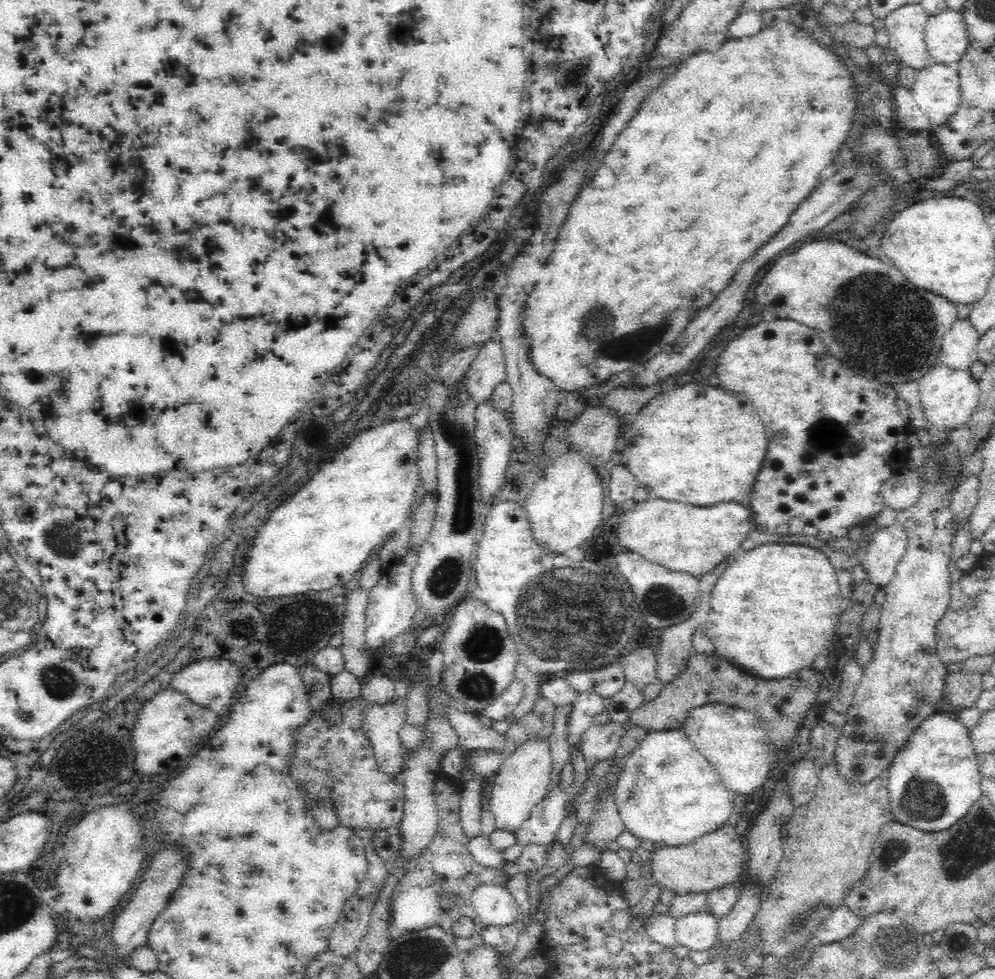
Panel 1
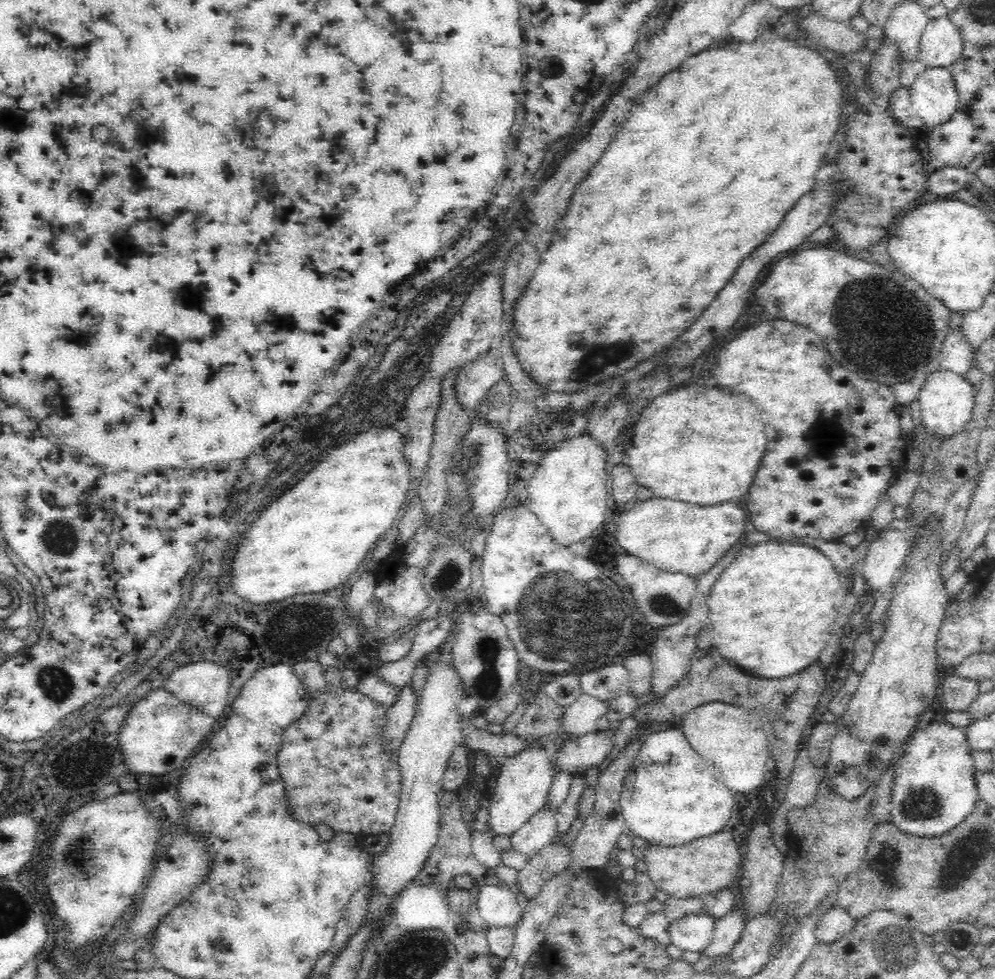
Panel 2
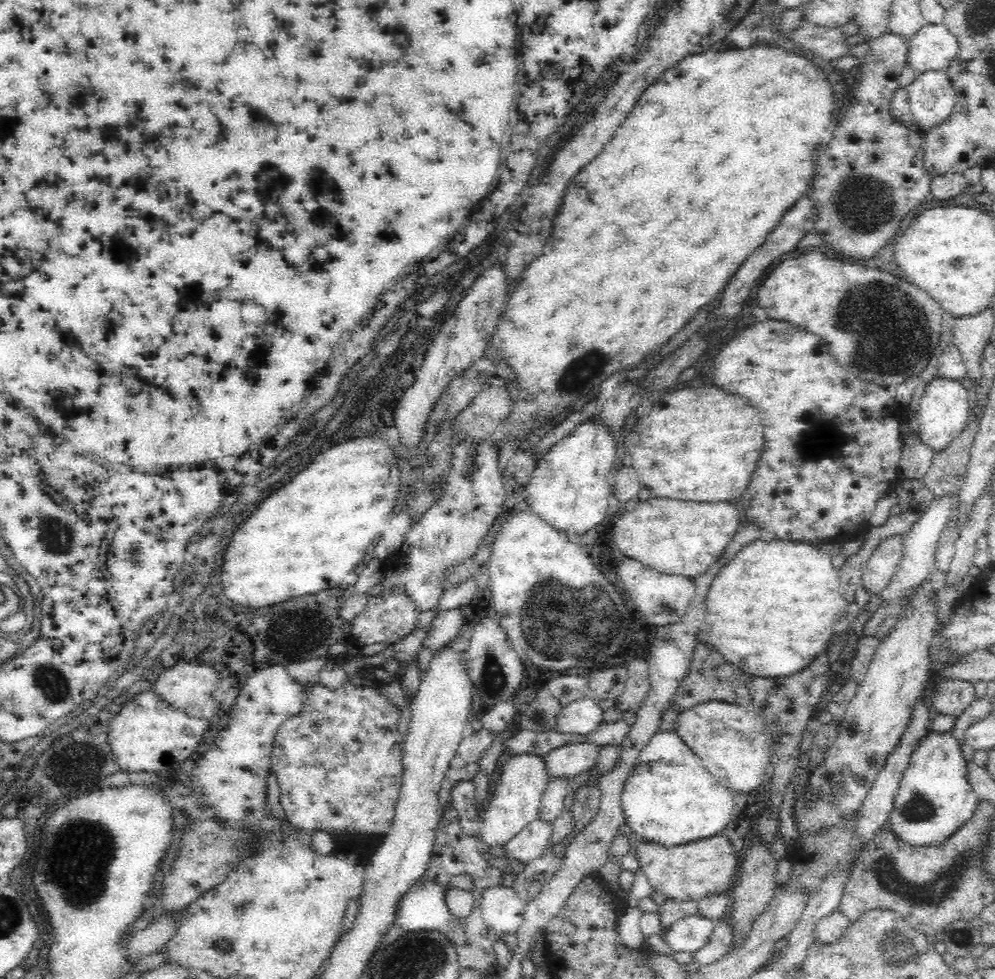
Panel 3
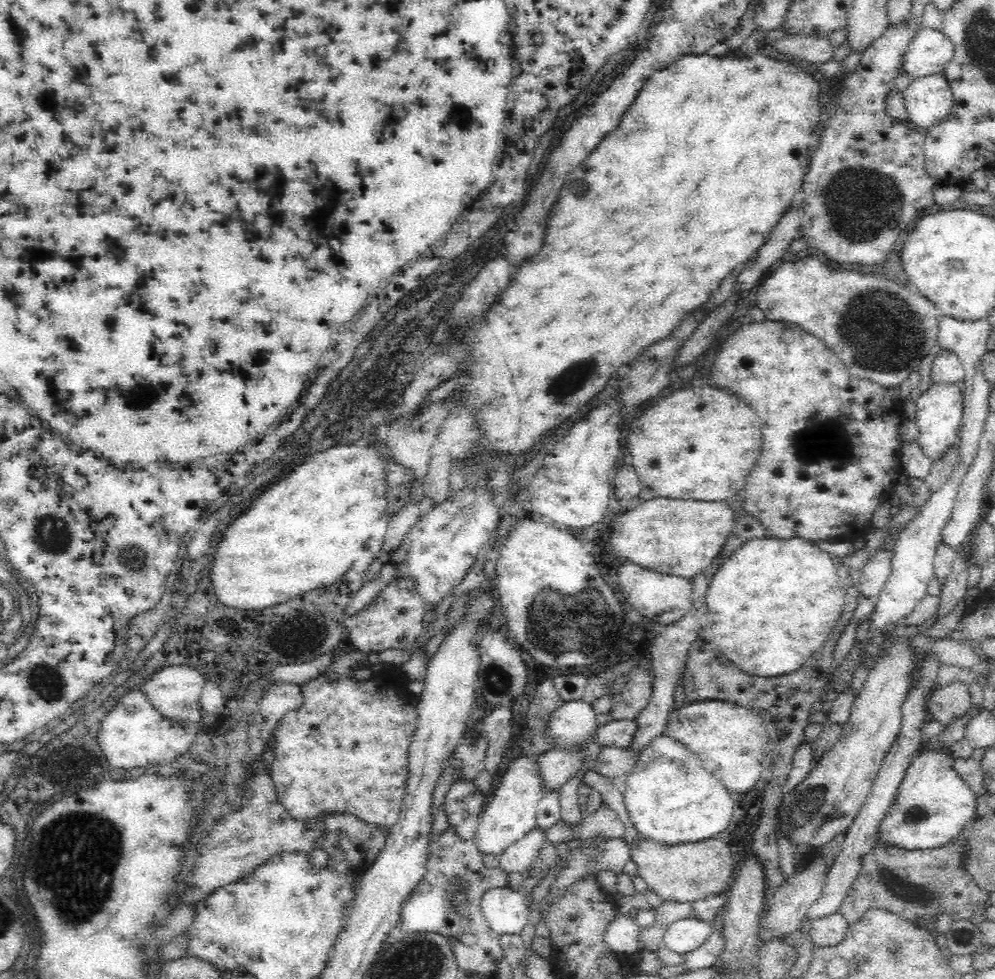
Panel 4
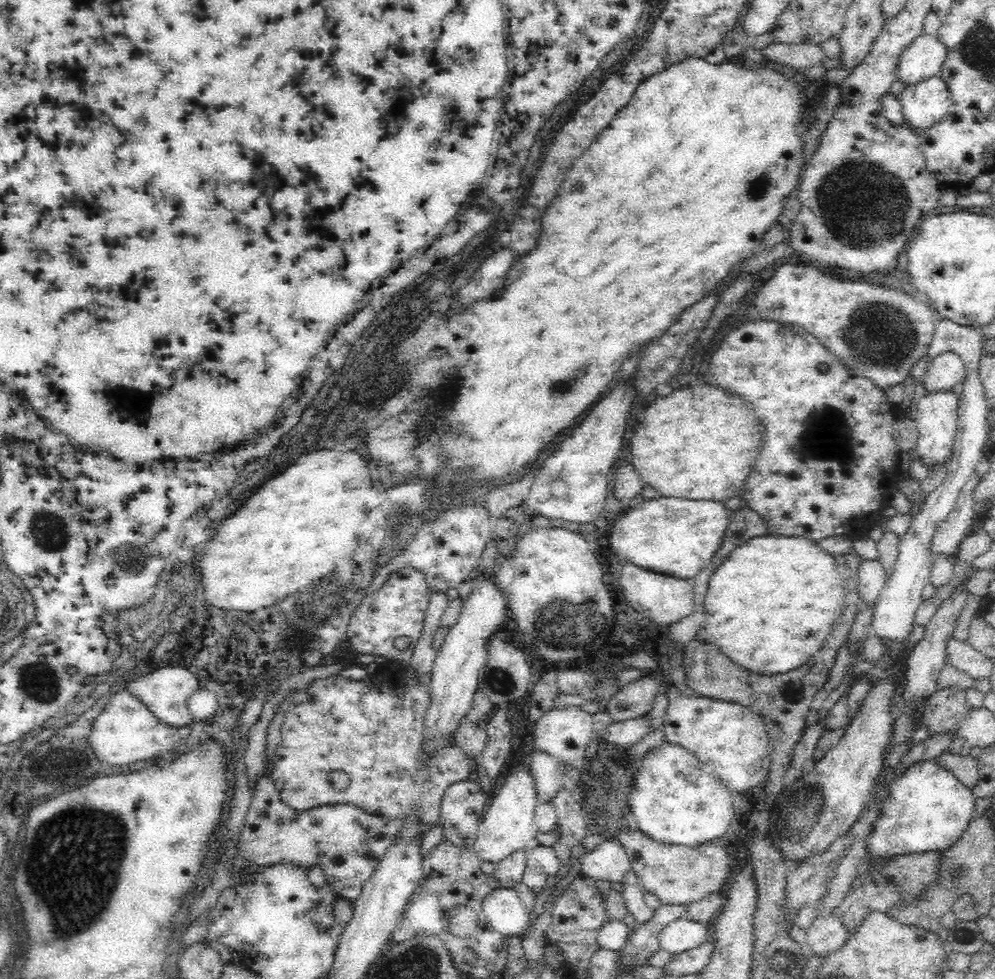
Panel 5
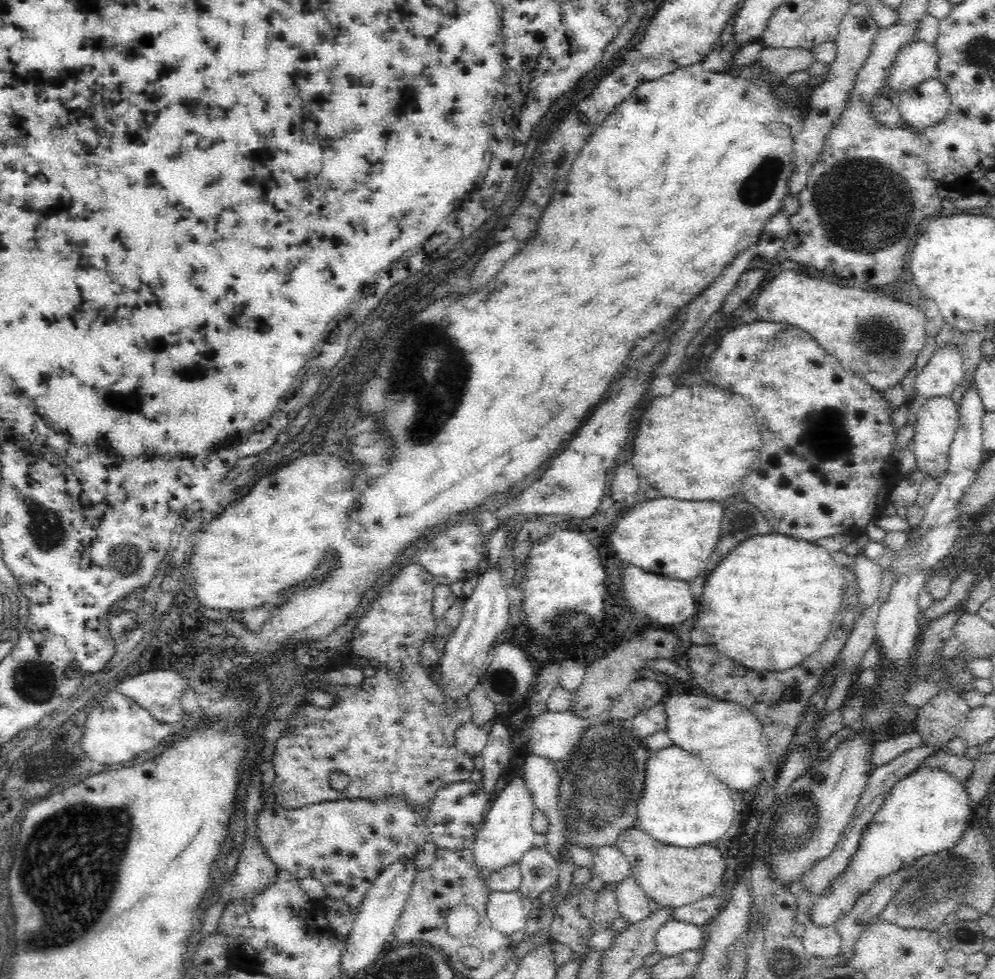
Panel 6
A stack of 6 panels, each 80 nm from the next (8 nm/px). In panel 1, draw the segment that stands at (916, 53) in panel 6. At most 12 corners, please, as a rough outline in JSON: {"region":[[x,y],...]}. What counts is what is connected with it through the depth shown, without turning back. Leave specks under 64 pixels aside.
{"region":[[964,13],[929,16],[931,61],[956,66],[970,46]]}

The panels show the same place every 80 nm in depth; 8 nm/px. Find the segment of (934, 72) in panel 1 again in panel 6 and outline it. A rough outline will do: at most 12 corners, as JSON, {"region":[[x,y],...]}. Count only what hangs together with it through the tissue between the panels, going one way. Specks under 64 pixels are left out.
{"region":[[937,76],[896,100],[905,126],[934,127],[951,108]]}

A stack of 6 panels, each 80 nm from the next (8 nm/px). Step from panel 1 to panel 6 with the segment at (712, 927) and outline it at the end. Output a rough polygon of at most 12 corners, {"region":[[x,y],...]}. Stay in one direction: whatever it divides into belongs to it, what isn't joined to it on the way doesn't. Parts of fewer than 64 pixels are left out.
{"region":[[674,918],[654,941],[663,957],[705,944],[700,926]]}

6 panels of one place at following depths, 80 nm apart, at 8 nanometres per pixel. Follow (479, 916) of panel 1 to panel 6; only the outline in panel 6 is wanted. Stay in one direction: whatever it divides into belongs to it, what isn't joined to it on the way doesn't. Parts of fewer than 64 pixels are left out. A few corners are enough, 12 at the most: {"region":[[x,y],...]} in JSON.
{"region":[[492,891],[485,906],[494,930],[524,930],[522,891]]}

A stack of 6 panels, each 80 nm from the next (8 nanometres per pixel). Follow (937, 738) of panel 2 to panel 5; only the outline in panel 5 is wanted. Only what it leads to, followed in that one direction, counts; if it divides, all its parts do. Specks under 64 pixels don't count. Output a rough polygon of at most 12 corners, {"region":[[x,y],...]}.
{"region":[[936,759],[894,782],[868,857],[947,850],[972,790]]}

